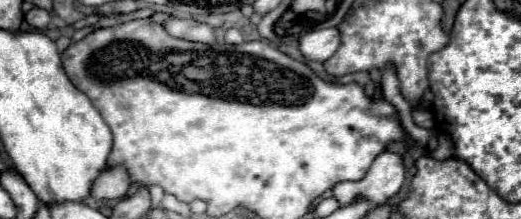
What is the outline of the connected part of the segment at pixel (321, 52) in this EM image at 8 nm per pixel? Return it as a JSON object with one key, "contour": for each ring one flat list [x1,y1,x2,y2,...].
{"contour":[[320,29,320,31,310,31,300,39,300,53,308,61,326,61,334,51,338,49,338,29]]}

